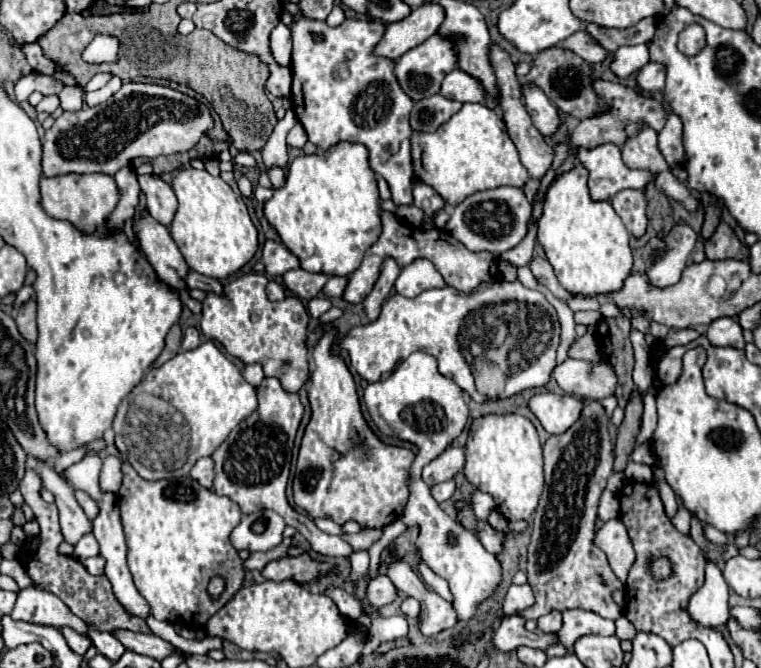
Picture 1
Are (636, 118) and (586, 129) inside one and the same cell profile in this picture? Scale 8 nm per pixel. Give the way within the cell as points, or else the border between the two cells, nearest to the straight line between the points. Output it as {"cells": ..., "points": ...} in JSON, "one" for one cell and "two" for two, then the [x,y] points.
{"cells":"one","points":[[604,123]]}

